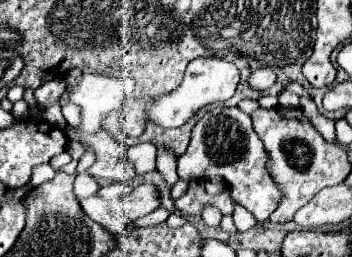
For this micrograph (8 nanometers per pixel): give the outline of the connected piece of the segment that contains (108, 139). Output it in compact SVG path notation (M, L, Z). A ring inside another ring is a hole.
M73 127L73 133L81 144L89 145L89 141L95 141L95 163L91 165L89 175L109 181L127 179L127 147L117 143L109 131L101 127L97 133L85 133L81 127Z

